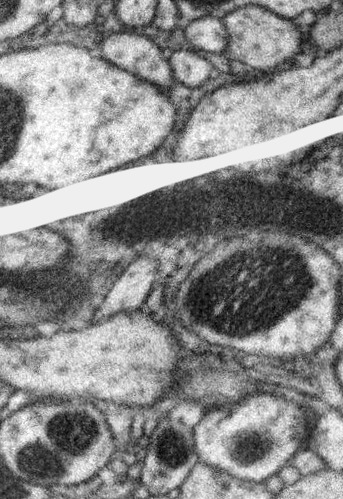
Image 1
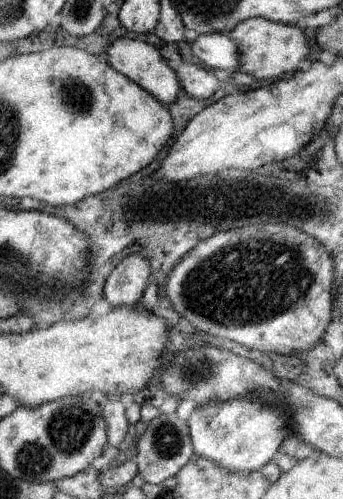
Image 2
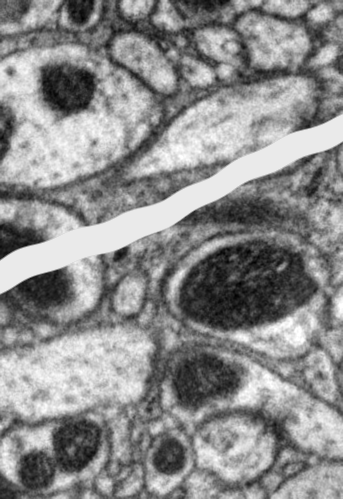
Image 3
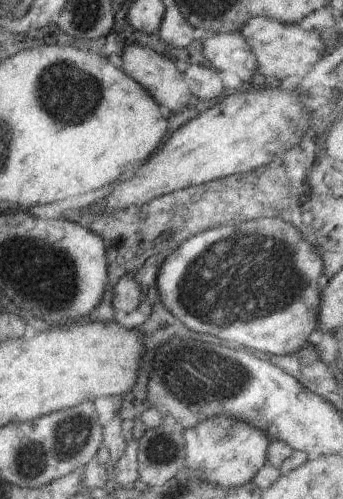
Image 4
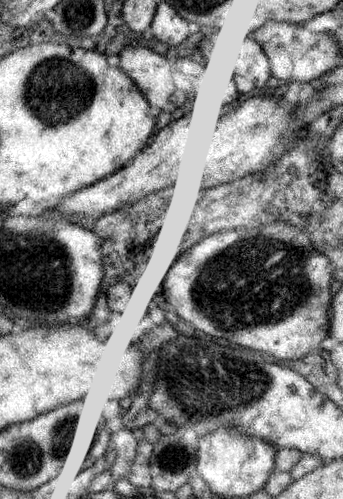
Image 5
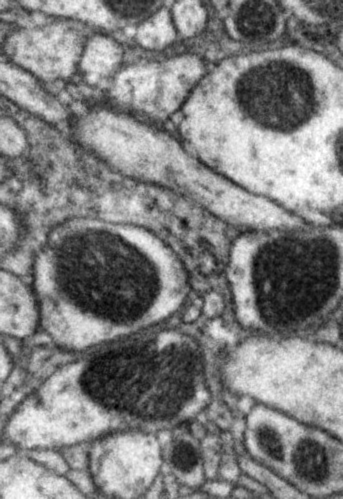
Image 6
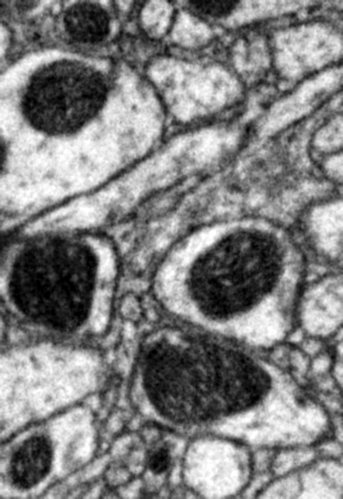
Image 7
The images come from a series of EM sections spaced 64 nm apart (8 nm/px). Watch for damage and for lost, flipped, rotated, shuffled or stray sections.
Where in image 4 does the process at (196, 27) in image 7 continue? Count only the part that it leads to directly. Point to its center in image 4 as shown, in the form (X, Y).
(176, 32)

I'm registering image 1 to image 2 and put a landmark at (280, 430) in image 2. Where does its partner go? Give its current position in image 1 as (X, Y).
(283, 445)

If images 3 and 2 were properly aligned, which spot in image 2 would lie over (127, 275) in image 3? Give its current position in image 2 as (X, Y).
(123, 266)

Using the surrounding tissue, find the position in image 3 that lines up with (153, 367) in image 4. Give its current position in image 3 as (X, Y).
(157, 374)

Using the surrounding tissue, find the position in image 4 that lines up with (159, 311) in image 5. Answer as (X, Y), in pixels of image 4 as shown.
(150, 308)

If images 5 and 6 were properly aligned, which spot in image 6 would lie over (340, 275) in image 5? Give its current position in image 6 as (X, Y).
(18, 269)

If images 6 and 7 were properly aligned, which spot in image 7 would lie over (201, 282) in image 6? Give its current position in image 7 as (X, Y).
(141, 282)

